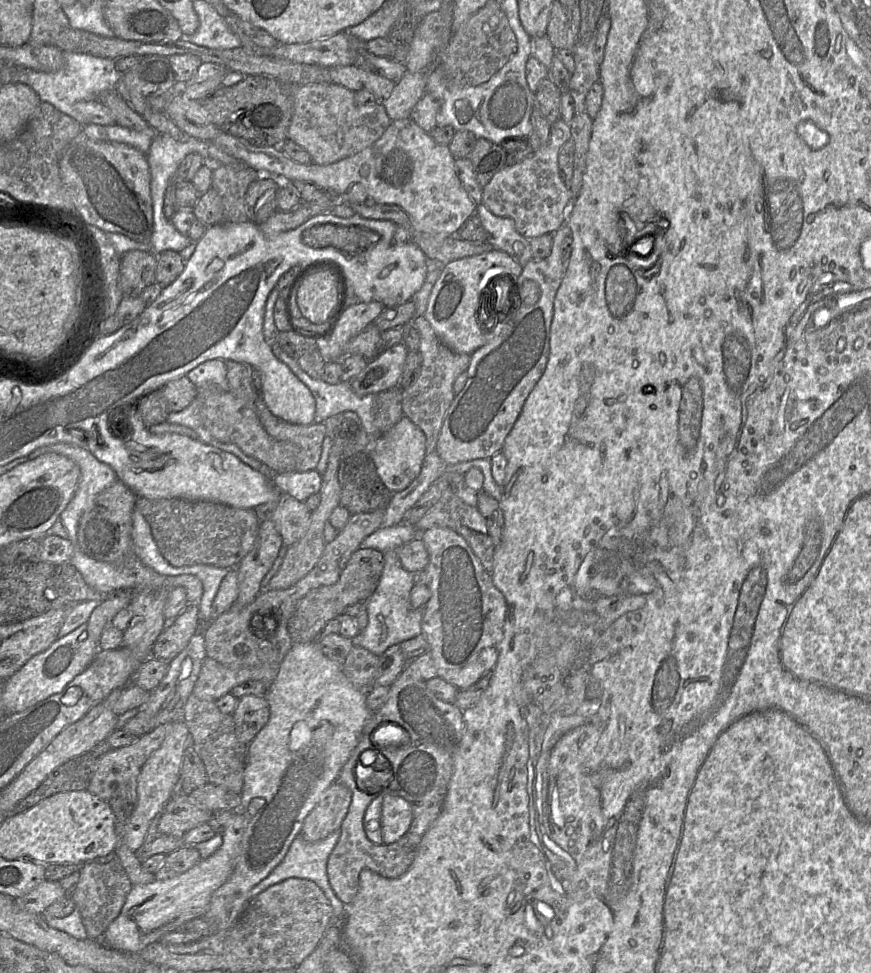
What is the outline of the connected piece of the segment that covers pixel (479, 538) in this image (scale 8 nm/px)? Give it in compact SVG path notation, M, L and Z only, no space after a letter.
M451 487L442 493L440 499L415 524L415 528L419 534L434 527L449 528L461 535L479 559L484 569L491 574L494 565L495 545L488 534L484 518L477 507L472 507L464 503L453 492Z

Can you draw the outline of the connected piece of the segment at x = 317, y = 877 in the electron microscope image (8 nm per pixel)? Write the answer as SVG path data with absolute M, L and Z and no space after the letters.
M333 831L328 837L319 840L317 842L306 841L300 834L296 836L291 846L289 847L283 861L261 882L254 886L249 897L253 898L259 893L266 890L268 887L284 881L288 878L301 878L313 881L321 890L324 892L325 896L329 900L334 914L335 923L339 923L340 919L343 917L345 912L345 905L334 893L332 887L330 886L328 875L327 875L327 861L332 850L336 846L340 837L340 831Z

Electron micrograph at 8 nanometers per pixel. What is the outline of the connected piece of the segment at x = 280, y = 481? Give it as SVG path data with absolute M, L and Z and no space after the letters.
M316 470L307 472L288 472L272 474L273 485L283 495L288 495L298 501L306 502L313 494L319 493L322 485L322 474Z

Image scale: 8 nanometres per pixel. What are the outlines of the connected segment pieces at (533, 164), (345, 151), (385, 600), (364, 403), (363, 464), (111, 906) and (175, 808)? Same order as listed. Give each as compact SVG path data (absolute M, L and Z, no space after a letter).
M562 119L550 126L549 141L523 161L505 165L482 188L482 201L494 215L513 220L515 229L531 239L553 234L568 218L573 195L559 174L558 154L562 145L571 139L570 124Z
M310 83L292 86L294 109L288 129L288 139L303 147L311 156L312 163L327 165L355 155L377 141L390 125L385 107L379 101L367 106L357 106L355 92L335 83Z
M395 549L383 554L384 567L379 585L367 601L368 624L360 632L355 644L381 656L389 647L399 645L422 634L423 609L411 605L410 593L416 582L416 575L405 570Z
M276 337L270 342L273 354L298 377L311 391L315 398L315 423L323 423L326 419L344 412L355 412L369 436L378 436L377 428L374 424L373 408L376 394L360 396L354 392L349 382L339 382L329 384L322 379L313 379L301 369L297 359L292 358L284 352Z
M368 450L345 458L339 466L340 505L351 515L386 507L392 493L377 473Z
M116 857L105 864L94 861L84 863L79 873L80 877L76 887L68 894L75 903L75 908L80 911L88 938L99 940L110 923L121 913L133 884Z
M176 789L163 808L157 833L182 837L187 831L207 823L211 815L211 811L197 807L188 794Z

